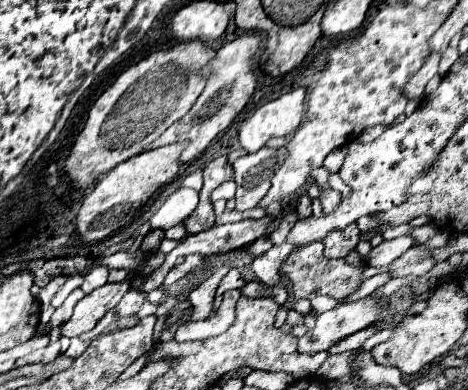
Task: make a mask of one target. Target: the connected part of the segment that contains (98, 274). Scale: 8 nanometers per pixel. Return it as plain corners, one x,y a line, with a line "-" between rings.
94,267
86,273
84,277
84,283
82,283
82,291
84,293
92,293
94,289
102,287
106,283
106,277
108,277
108,269
106,267

